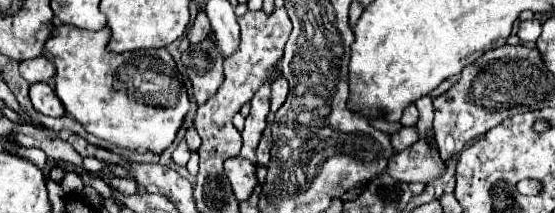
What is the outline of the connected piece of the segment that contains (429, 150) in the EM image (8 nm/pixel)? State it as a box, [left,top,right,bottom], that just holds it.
[387,96,447,186]

